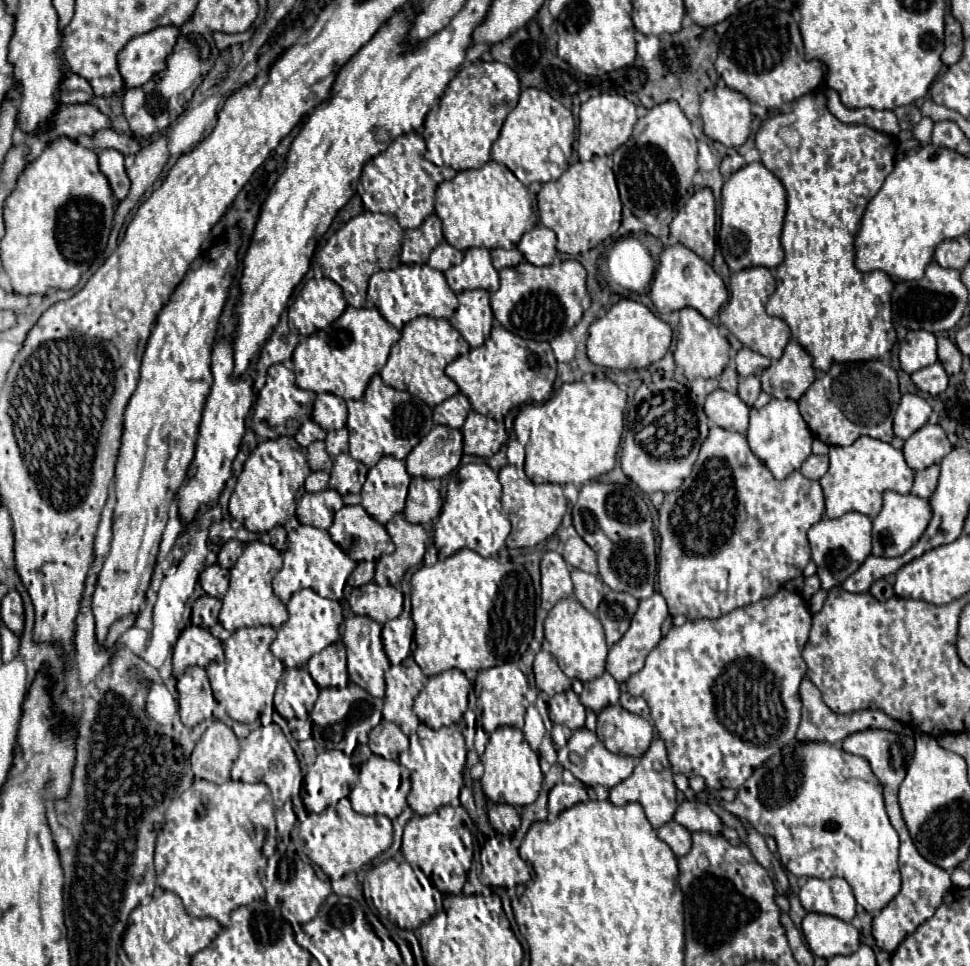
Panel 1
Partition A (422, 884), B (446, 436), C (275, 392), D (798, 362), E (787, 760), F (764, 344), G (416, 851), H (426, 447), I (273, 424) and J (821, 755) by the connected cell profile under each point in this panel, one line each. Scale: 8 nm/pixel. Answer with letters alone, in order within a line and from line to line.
A
B H
C I
D
E J
F
G

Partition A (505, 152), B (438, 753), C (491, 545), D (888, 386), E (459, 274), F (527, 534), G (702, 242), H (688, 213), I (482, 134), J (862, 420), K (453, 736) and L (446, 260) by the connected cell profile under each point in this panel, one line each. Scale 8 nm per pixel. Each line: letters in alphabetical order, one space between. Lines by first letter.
A
B K
C
D J
E
F
G H
I
L

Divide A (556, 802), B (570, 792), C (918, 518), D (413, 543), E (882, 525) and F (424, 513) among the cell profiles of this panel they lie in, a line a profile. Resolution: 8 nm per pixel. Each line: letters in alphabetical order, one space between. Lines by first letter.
A B
C E
D
F

